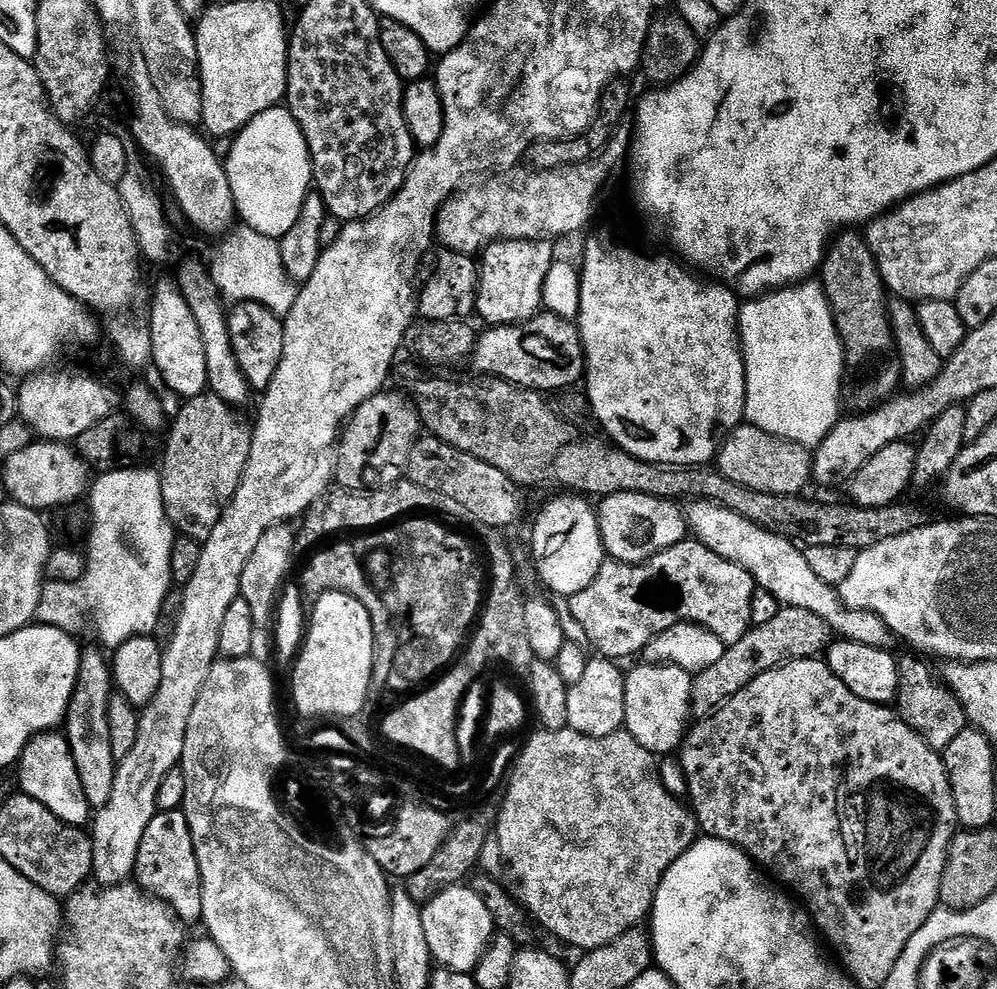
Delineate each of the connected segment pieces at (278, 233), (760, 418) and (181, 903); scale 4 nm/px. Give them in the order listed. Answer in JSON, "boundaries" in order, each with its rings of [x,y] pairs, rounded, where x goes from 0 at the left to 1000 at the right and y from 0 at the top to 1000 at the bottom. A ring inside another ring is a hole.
{"boundaries":[[[[278,107],[267,111],[263,115],[259,115],[259,119],[255,119],[251,124],[244,129],[241,133],[238,133],[234,143],[233,150],[229,154],[227,159],[227,169],[229,172],[229,183],[231,184],[231,192],[235,196],[235,204],[237,205],[237,217],[243,223],[246,222],[248,230],[254,235],[263,237],[264,239],[270,239],[273,243],[280,244],[281,240],[287,238],[291,232],[295,229],[295,224],[299,224],[299,216],[303,216],[303,208],[307,204],[309,195],[314,189],[315,183],[313,181],[313,157],[309,151],[309,145],[307,140],[303,135],[303,131],[299,127],[299,123],[293,117],[293,113],[288,107]]],[[[807,285],[747,302],[742,308],[742,353],[748,374],[746,425],[782,445],[791,445],[811,455],[819,453],[845,423],[843,399],[849,396],[847,348],[825,290],[818,285]]],[[[157,820],[150,835],[146,835],[146,843],[142,843],[142,855],[138,859],[134,886],[145,902],[152,903],[169,917],[174,918],[182,931],[202,929],[203,888],[193,836],[185,820]]]]}

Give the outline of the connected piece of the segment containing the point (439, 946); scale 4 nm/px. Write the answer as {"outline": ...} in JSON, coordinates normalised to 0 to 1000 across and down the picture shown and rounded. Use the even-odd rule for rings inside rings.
{"outline":[[[456,896],[442,899],[423,919],[423,934],[434,972],[453,983],[472,984],[495,949],[493,925],[487,912],[471,896]]]}

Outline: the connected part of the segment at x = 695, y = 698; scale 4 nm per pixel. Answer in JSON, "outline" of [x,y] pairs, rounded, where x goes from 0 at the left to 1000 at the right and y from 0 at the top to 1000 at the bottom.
{"outline":[[[783,614],[774,628],[751,635],[743,647],[729,652],[724,665],[720,665],[716,673],[697,680],[694,689],[694,714],[697,723],[706,726],[717,720],[723,712],[736,706],[740,698],[756,690],[760,681],[768,681],[768,677],[776,677],[793,667],[821,664],[836,647],[835,634],[824,625],[820,625],[820,621],[807,615]]]}

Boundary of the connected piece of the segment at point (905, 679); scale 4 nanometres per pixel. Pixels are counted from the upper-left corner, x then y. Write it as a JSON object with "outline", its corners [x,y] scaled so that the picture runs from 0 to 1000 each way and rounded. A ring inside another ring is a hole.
{"outline":[[[922,662],[919,663],[903,663],[901,667],[901,698],[897,709],[898,719],[904,728],[909,730],[909,734],[913,734],[913,738],[917,738],[925,745],[931,753],[940,758],[946,758],[953,754],[953,750],[957,750],[957,746],[961,746],[961,742],[965,742],[967,736],[972,735],[971,723],[967,720],[967,711],[956,702],[954,696],[946,691],[942,683],[935,680],[935,675]]]}

